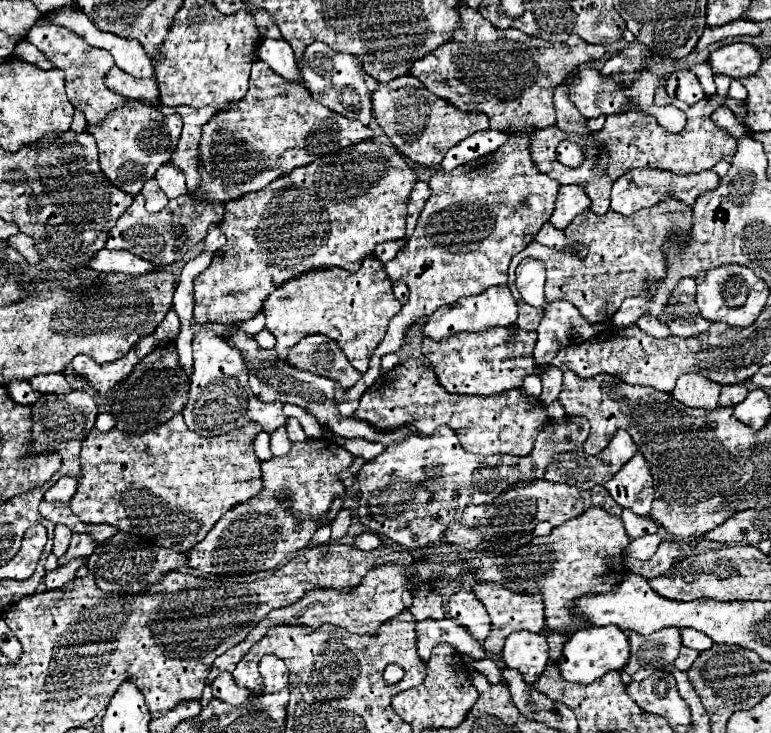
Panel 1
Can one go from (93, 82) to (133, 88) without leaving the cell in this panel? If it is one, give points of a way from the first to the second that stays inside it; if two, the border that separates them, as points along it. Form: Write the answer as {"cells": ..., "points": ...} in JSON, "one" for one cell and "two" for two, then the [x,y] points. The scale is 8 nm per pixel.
{"cells":"two","points":[[115,66],[112,69],[109,69],[107,74],[104,74],[104,82],[105,85],[107,85],[107,87],[113,93],[123,96],[126,100]]}

